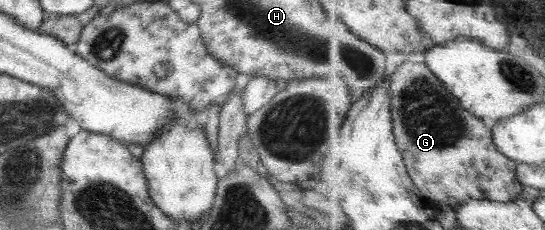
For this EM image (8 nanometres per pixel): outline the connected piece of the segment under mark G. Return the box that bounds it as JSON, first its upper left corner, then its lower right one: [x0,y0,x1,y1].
[390,61,524,210]

